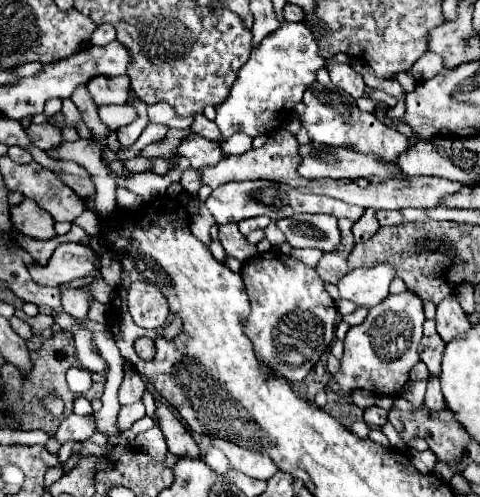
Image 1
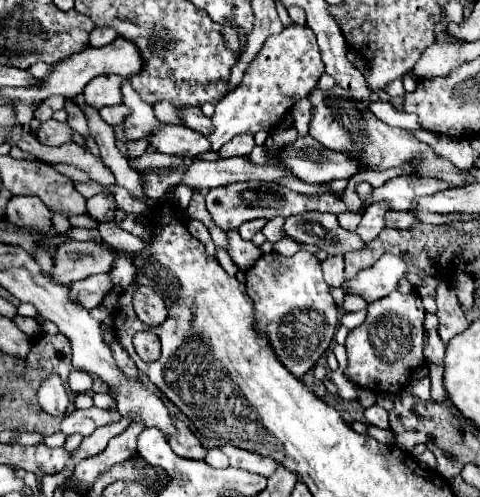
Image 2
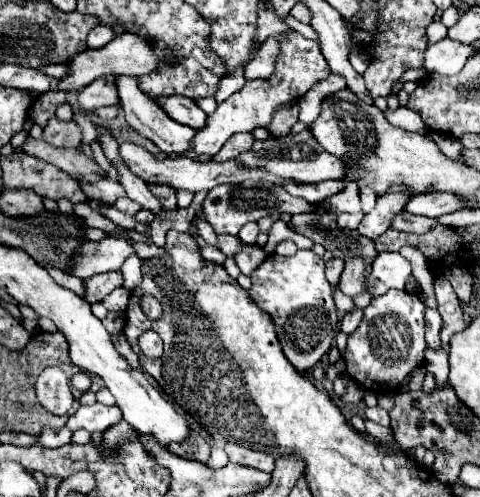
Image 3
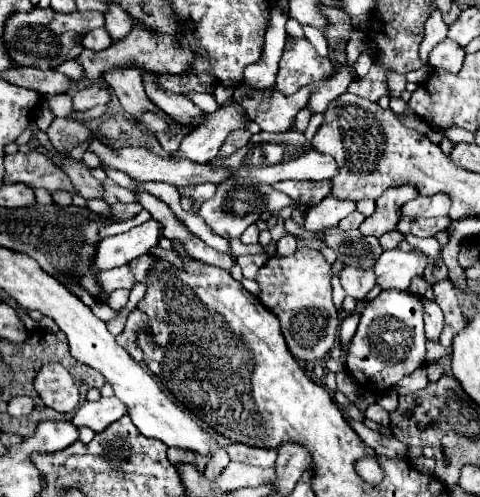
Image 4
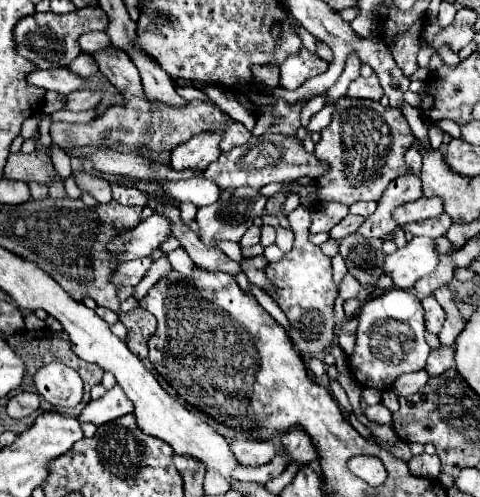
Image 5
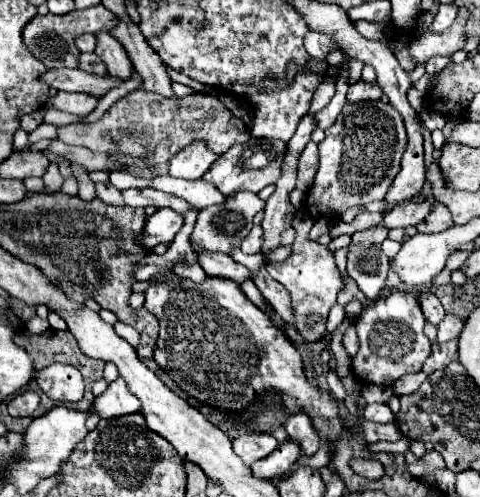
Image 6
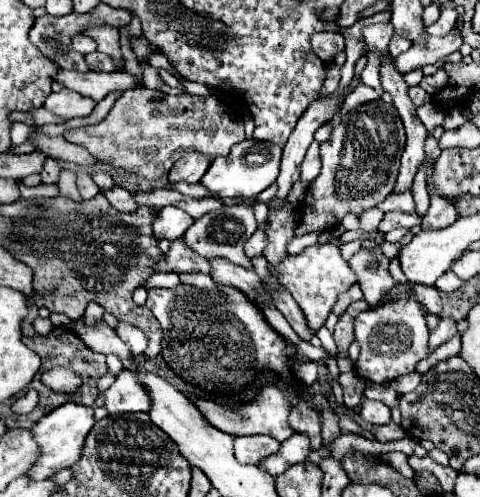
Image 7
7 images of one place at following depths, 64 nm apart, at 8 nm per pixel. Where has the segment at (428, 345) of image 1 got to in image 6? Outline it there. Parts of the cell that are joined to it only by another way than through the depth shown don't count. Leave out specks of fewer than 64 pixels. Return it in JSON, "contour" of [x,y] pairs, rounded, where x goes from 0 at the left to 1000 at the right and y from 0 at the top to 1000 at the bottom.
{"contour":[[[879,588],[879,592],[871,596],[871,604],[875,604],[875,616],[879,616],[879,624],[883,624],[888,644],[900,648],[904,656],[913,656],[917,644],[925,640],[925,632],[929,632],[925,620],[921,620],[921,612],[917,612],[917,604],[913,604],[913,596],[900,592],[900,588]]]}

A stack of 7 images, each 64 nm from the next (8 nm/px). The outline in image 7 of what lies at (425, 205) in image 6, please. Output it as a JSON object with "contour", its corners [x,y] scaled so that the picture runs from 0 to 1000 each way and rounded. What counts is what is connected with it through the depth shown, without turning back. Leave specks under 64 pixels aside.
{"contour":[[[804,427],[796,447],[792,447],[792,467],[813,467],[821,459],[858,459],[858,455],[871,455],[879,447],[875,431],[867,427]]]}

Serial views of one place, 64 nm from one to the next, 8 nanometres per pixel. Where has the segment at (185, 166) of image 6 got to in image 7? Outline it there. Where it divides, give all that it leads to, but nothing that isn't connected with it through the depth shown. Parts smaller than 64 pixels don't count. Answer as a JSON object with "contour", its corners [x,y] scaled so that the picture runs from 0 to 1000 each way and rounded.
{"contour":[[[388,306],[375,322],[367,322],[358,342],[350,346],[350,362],[354,366],[375,366],[375,362],[417,366],[417,354],[425,354],[438,326],[442,326],[442,318],[429,314],[429,310]]]}

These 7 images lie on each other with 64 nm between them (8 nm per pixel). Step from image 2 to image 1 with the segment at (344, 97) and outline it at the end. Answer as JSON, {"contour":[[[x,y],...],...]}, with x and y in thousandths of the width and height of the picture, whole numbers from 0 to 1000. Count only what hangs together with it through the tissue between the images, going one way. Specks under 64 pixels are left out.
{"contour":[[[667,165],[646,169],[633,185],[629,205],[638,209],[638,221],[625,233],[625,241],[629,241],[629,254],[642,262],[642,274],[654,286],[683,290],[683,294],[721,294],[721,298],[733,298],[754,310],[792,314],[792,322],[808,322],[808,326],[825,326],[829,310],[854,294],[854,286],[842,270],[808,258],[779,229],[750,225],[746,213],[713,209],[713,205],[738,205],[738,201],[733,201],[733,193],[725,193],[721,185],[713,185],[708,177],[700,177],[692,169],[683,169],[683,173],[671,173]]]}

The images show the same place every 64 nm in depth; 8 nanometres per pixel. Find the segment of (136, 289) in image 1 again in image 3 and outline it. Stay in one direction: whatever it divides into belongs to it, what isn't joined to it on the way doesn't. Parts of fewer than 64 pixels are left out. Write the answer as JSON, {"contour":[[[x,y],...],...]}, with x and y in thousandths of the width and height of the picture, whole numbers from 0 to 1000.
{"contour":[[[296,596],[292,616],[296,616],[300,632],[308,636],[308,644],[333,644],[338,640],[338,616],[321,596]]]}

